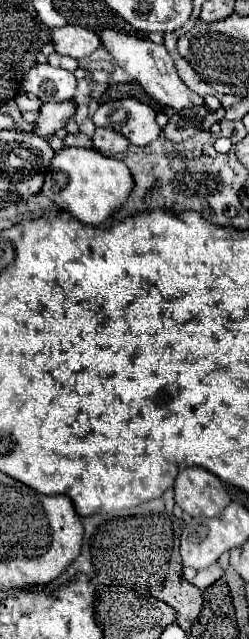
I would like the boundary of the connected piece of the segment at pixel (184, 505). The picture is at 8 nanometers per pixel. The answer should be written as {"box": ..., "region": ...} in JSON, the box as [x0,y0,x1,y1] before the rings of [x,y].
{"box":[174,466,230,518],"region":[[[190,466],[178,474],[174,492],[176,504],[190,516],[212,518],[230,504],[230,496],[222,480],[198,466]]]}

